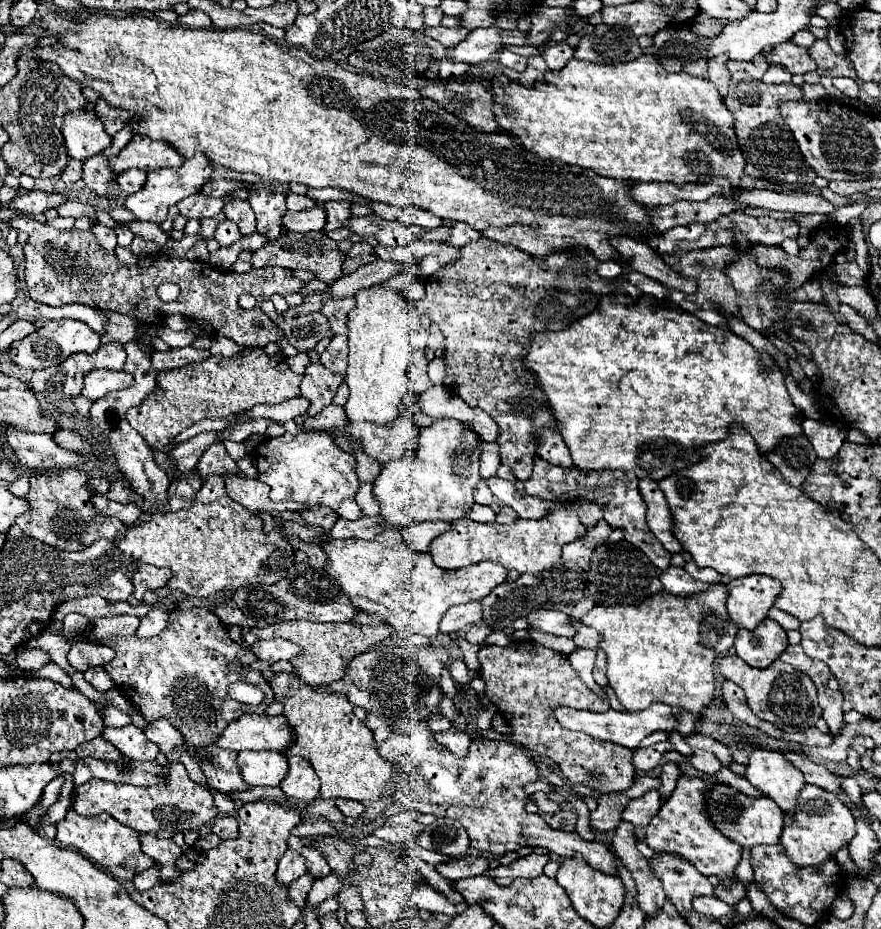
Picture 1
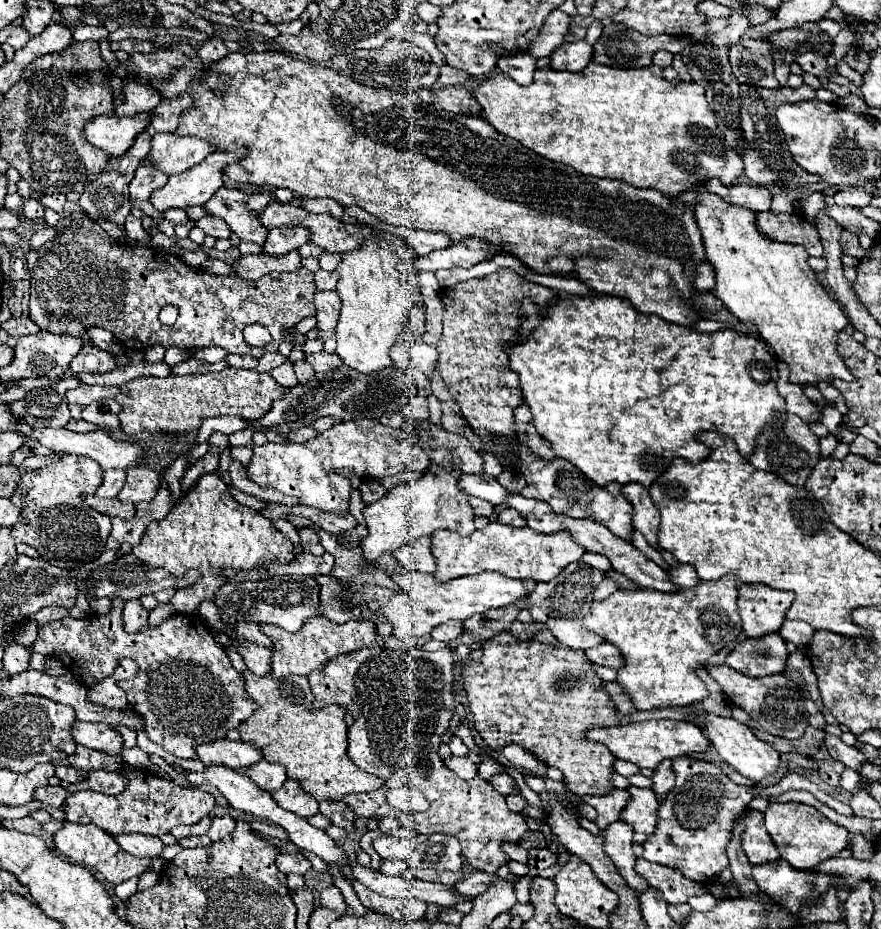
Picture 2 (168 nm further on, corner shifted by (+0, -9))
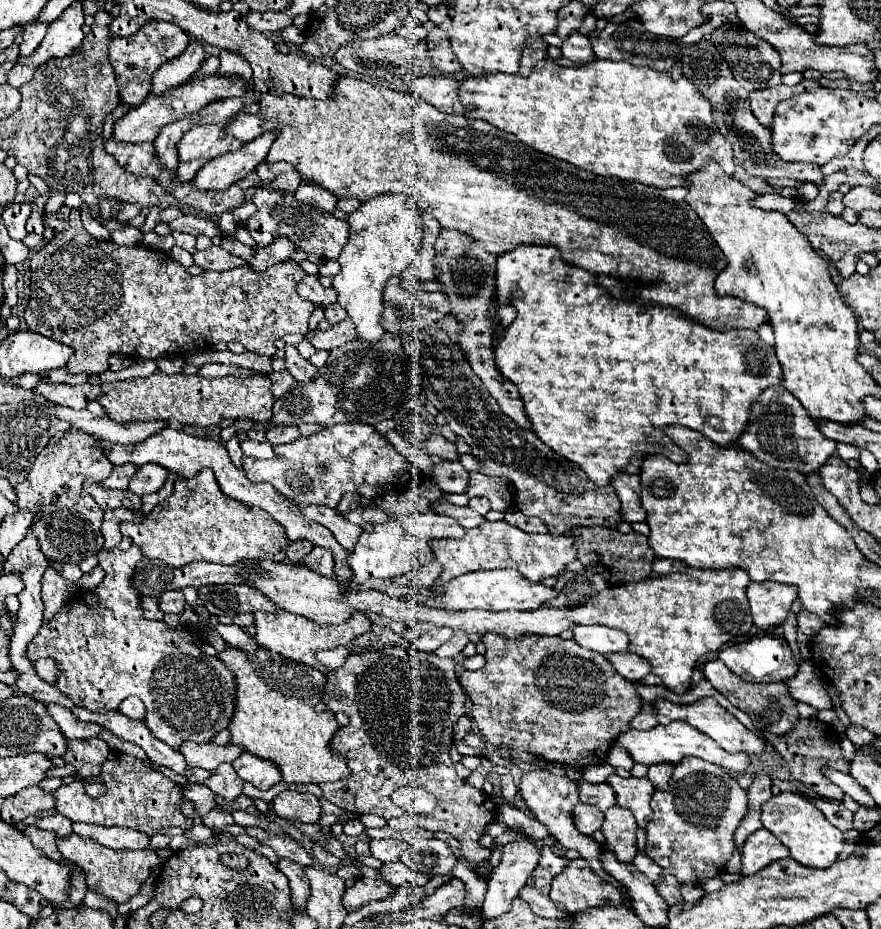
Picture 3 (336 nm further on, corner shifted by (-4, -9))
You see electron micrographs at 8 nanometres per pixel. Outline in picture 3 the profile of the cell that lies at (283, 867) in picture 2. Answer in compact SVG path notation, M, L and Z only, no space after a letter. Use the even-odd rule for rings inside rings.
M248 828L248 834L258 838L262 844L270 846L278 854L278 858L284 858L284 860L290 860L302 866L314 864L314 858L292 836L270 836L260 828Z

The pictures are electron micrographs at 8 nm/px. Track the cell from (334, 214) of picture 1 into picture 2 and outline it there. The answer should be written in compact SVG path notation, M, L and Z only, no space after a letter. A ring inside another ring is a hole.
M300 198L300 204L304 210L312 212L312 214L320 214L320 212L328 212L334 218L340 218L344 214L344 206L340 206L336 200L332 198Z

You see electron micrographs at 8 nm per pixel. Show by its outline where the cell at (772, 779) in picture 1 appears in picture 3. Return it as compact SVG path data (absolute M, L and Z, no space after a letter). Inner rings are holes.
M702 698L702 700L696 700L694 704L688 704L688 706L678 706L678 704L670 704L668 700L658 700L658 722L660 724L670 724L672 720L684 720L688 724L692 724L694 728L698 728L700 732L708 734L712 740L718 742L718 746L722 746L724 750L736 754L736 752L742 752L746 756L764 756L766 754L766 740L762 740L760 736L756 736L752 730L748 730L742 722L738 722L732 714L728 714L714 698Z

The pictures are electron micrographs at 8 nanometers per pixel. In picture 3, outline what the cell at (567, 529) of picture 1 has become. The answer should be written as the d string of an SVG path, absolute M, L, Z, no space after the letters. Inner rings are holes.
M484 522L482 526L468 530L464 538L442 538L434 540L432 552L434 558L442 564L442 574L438 576L440 584L476 570L494 570L494 568L514 568L530 582L540 582L544 578L558 576L572 560L576 560L580 536L552 536L552 534L526 534L508 522Z

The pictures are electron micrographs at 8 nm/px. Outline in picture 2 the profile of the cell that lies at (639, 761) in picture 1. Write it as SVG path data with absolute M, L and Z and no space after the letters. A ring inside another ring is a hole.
M616 760L614 762L614 770L618 772L618 774L622 774L622 776L632 776L632 774L640 774L640 770L638 770L638 766L636 764L630 764L630 762L626 762L626 760Z

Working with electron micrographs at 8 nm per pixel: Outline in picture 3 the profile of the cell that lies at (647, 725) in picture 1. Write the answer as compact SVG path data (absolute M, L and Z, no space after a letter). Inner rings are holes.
M674 722L668 726L658 724L652 730L644 730L644 732L642 730L626 730L618 736L616 744L626 748L636 764L644 764L644 766L652 766L652 764L660 764L660 762L678 764L684 756L698 756L702 760L708 760L712 764L718 764L718 766L724 766L728 770L736 770L738 774L742 774L742 772L746 772L746 768L750 764L750 760L746 760L746 756L726 752L714 740L710 740L706 734L698 732L694 726L690 726L686 722Z

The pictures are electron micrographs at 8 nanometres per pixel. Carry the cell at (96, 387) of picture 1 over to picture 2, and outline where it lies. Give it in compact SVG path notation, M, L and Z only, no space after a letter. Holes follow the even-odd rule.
M78 386L74 390L66 392L66 400L68 400L68 408L72 418L80 418L82 408L88 406L92 400L100 400L100 398L116 398L116 394L120 392L118 386Z

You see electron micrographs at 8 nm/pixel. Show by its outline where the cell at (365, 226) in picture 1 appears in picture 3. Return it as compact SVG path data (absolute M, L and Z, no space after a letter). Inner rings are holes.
M260 186L252 194L252 202L258 206L258 212L248 220L246 228L250 230L250 234L258 246L268 246L278 236L286 236L286 238L294 240L298 250L316 254L326 260L336 260L340 250L344 248L344 244L348 242L348 230L350 230L348 222L338 220L336 216L322 212L318 208L298 204L294 194L286 194L286 192L280 194L278 190L270 190L268 186Z

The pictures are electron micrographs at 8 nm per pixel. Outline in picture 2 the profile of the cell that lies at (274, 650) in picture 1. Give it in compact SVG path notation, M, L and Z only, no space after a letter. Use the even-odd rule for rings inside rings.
M238 622L238 624L236 624L236 632L238 632L242 638L250 640L250 642L256 642L256 644L262 644L262 646L266 646L266 648L272 648L270 638L266 638L266 636L260 632L258 624L254 624L254 622Z

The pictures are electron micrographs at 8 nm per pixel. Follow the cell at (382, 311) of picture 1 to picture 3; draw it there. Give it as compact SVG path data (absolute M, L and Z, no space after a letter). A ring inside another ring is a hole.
M384 194L370 198L348 218L350 236L342 248L338 262L340 272L332 278L332 288L338 292L340 306L354 322L360 342L376 344L386 330L382 328L384 290L390 278L400 276L422 244L422 216L408 196Z

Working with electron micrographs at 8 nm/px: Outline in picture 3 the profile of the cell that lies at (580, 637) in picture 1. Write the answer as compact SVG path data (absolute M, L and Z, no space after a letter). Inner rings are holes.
M616 652L606 658L616 668L616 672L626 680L642 680L646 674L650 674L650 664L646 664L646 660L634 656L632 652Z

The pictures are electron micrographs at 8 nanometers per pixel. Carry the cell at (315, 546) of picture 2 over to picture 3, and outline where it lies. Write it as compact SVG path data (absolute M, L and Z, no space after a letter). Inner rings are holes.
M314 546L308 556L304 556L304 564L310 566L312 570L320 572L322 576L334 576L334 558L332 552L320 546Z

